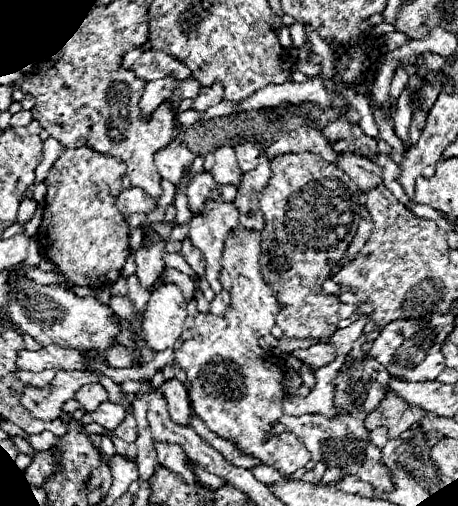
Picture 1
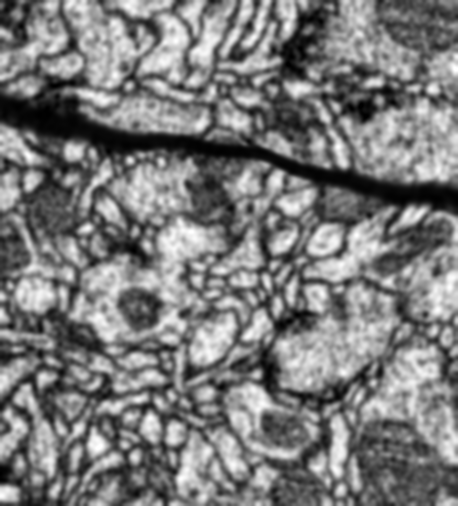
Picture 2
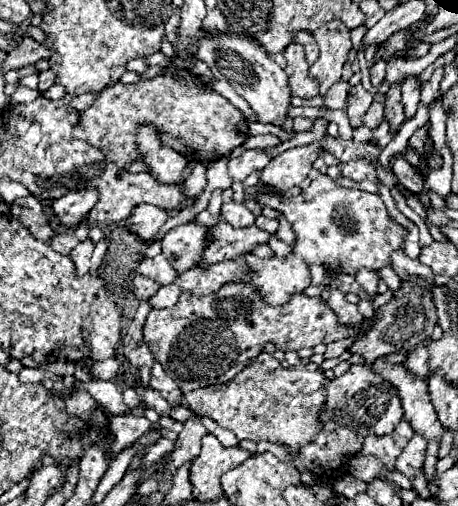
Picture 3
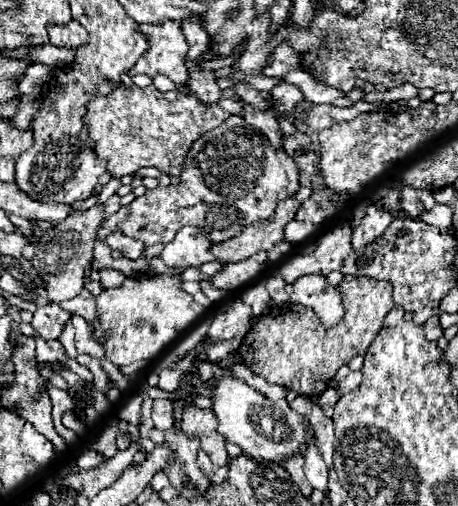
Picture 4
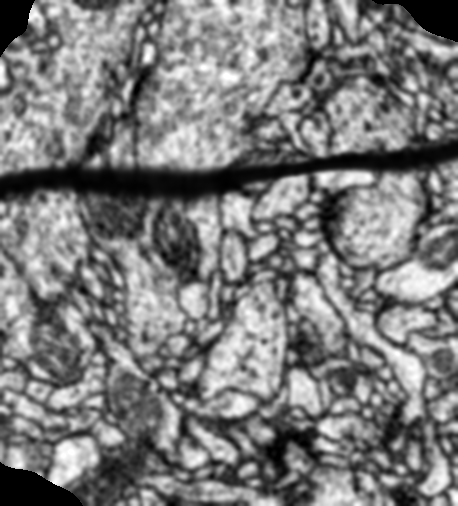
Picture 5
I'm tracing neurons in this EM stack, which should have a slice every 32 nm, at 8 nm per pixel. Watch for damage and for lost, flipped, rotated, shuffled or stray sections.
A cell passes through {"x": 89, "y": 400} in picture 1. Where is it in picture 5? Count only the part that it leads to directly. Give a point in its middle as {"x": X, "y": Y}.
{"x": 374, "y": 361}

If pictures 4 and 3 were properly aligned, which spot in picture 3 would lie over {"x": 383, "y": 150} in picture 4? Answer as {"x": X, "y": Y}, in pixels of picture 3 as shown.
{"x": 69, "y": 321}

